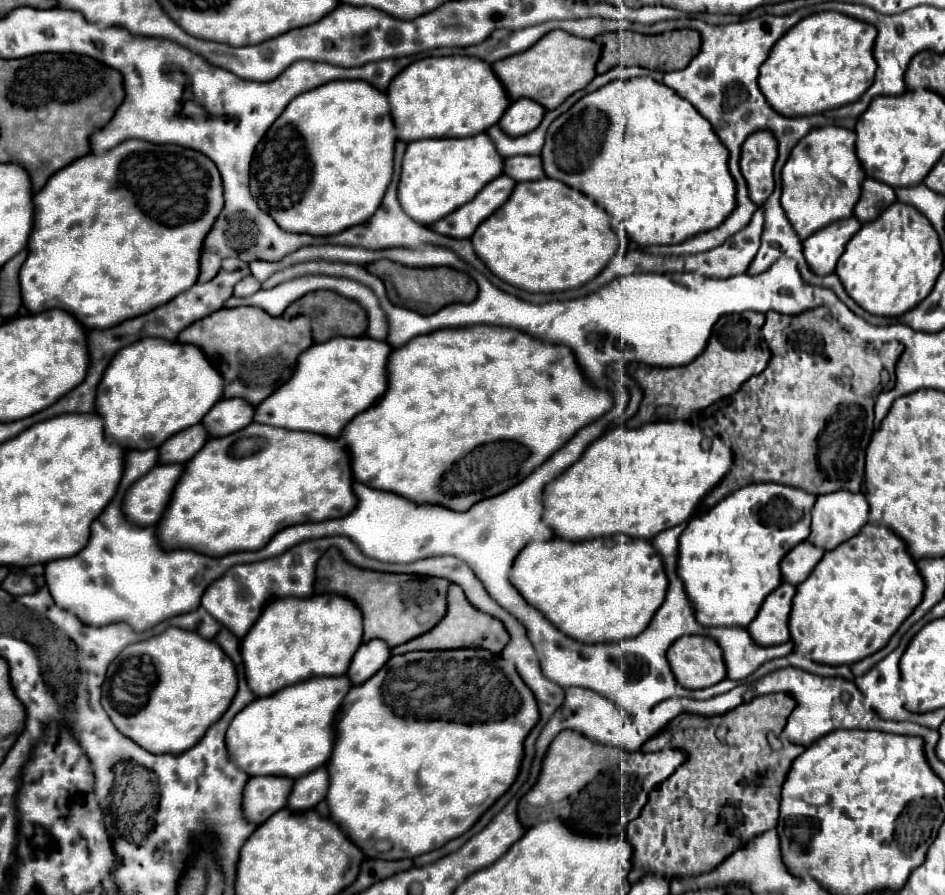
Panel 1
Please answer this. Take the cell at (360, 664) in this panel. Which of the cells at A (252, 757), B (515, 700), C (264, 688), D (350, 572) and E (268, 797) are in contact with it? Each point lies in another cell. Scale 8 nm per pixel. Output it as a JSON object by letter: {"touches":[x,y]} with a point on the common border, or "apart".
{"A":{"touches":[349,679]},"B":{"touches":[373,674]},"C":{"touches":[352,657]},"D":{"touches":[379,639]},"E":"apart"}

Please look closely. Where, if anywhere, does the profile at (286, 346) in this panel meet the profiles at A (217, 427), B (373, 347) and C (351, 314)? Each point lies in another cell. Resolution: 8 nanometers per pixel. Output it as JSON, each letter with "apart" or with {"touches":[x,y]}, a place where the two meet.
{"A":{"touches":[239,398]},"B":{"touches":[288,379]},"C":{"touches":[307,319]}}

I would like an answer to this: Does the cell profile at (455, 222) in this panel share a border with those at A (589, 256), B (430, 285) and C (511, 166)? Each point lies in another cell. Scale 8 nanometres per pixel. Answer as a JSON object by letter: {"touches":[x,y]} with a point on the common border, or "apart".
{"A":{"touches":[494,211]},"B":"apart","C":{"touches":[509,176]}}

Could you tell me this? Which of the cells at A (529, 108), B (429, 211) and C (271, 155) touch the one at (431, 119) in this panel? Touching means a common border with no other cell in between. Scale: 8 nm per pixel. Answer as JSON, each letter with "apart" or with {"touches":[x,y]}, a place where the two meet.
{"A":{"touches":[503,112]},"B":{"touches":[446,137]},"C":{"touches":[390,115]}}

